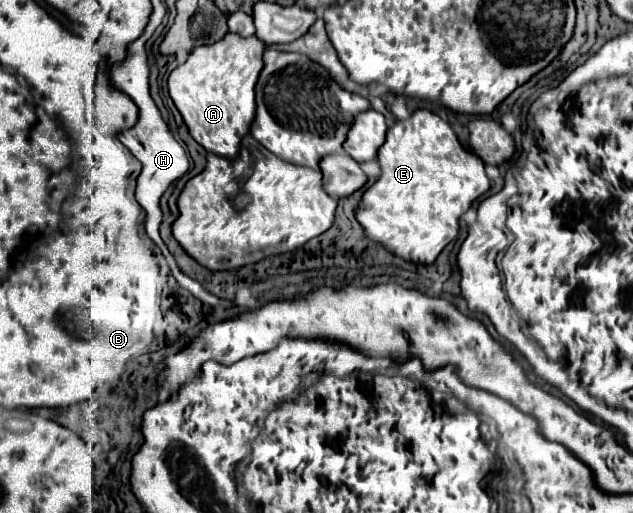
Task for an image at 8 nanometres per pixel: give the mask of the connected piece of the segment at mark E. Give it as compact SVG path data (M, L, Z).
M427 109L415 111L413 117L397 121L387 131L387 139L377 151L377 161L381 165L381 175L361 195L359 207L355 209L355 219L363 227L363 233L389 253L411 263L433 263L441 249L457 237L459 215L465 213L471 203L489 189L483 161L463 149L449 123L445 123Z

